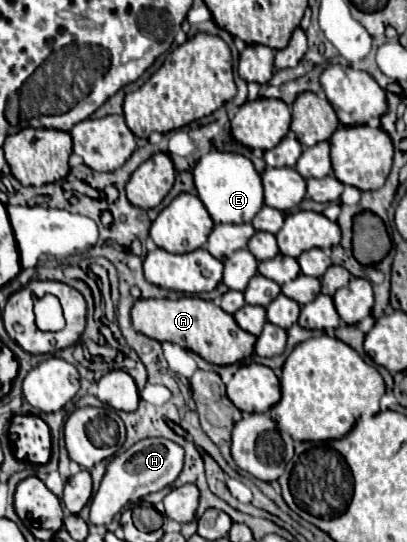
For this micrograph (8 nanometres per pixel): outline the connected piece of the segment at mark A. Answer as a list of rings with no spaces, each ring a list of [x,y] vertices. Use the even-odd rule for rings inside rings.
[[[183,296],[179,300],[137,300],[131,310],[133,326],[137,332],[157,340],[157,342],[173,342],[181,348],[187,348],[207,362],[229,366],[241,362],[253,354],[257,338],[239,328],[235,318],[223,312],[209,300]]]

